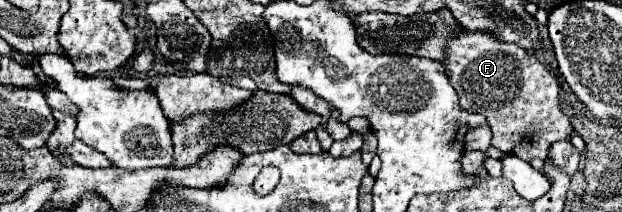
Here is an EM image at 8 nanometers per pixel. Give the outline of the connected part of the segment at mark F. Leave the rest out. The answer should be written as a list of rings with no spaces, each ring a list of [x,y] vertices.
[[[467,32],[451,42],[451,52],[445,58],[447,64],[447,74],[459,94],[459,102],[465,110],[485,114],[489,120],[489,126],[493,130],[493,146],[515,154],[523,160],[531,158],[545,158],[549,152],[549,146],[559,140],[569,140],[573,136],[573,126],[571,118],[561,110],[559,102],[559,84],[557,78],[549,74],[549,70],[533,56],[527,54],[525,50],[519,50],[519,46],[511,46],[505,42],[499,42],[491,38],[489,34],[479,34],[479,32]]]

